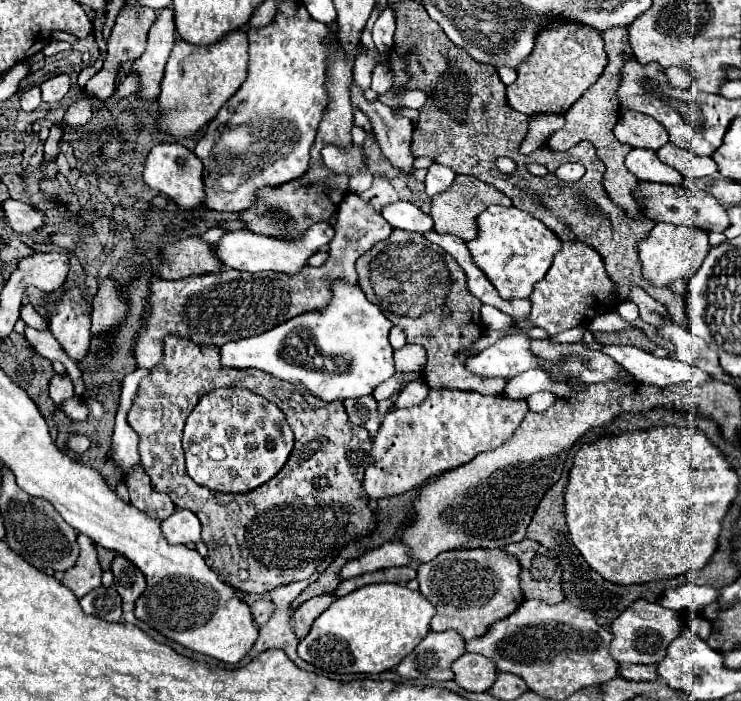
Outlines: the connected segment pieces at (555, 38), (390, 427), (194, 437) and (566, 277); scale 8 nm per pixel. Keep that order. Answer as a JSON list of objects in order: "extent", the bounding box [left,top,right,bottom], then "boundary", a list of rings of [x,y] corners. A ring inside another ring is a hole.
[{"extent":[508,22,608,114],"boundary":[[[552,22],[538,36],[528,60],[518,68],[518,80],[508,86],[508,104],[522,114],[564,114],[604,72],[608,64],[602,36],[582,24]]]},{"extent":[362,388,528,500],"boundary":[[[430,388],[422,404],[394,408],[384,416],[370,452],[374,464],[366,468],[362,486],[374,500],[404,494],[432,476],[468,464],[478,454],[510,440],[526,412],[528,404],[524,400],[512,400],[502,394],[482,396],[454,388]]]},{"extent":[182,388,294,492],"boundary":[[[218,388],[204,394],[188,416],[182,446],[186,470],[200,486],[248,492],[278,474],[294,446],[294,436],[284,414],[266,398],[242,388]]]},{"extent":[528,240,616,336],"boundary":[[[562,240],[560,252],[556,252],[548,274],[534,284],[530,294],[532,312],[528,314],[528,322],[544,328],[548,336],[556,336],[564,330],[586,326],[596,316],[616,310],[616,284],[608,278],[604,270],[604,260],[596,250],[580,240]]]}]

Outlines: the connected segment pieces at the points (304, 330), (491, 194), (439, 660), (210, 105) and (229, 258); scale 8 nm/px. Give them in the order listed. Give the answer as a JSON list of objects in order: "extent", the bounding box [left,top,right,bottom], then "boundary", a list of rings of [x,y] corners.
[{"extent":[220,280,394,402],"boundary":[[[342,280],[332,284],[332,300],[324,310],[300,314],[264,334],[242,338],[238,342],[228,342],[220,348],[220,366],[224,368],[258,368],[262,372],[268,372],[280,380],[302,384],[308,388],[316,398],[324,402],[344,402],[346,398],[360,398],[366,394],[372,394],[372,390],[382,384],[384,380],[392,378],[394,374],[394,360],[388,334],[392,330],[392,322],[384,316],[384,312],[366,300],[364,292],[358,286],[348,286]]]},{"extent":[432,176,512,240],"boundary":[[[456,176],[454,184],[450,186],[450,190],[446,190],[444,194],[432,198],[432,220],[434,220],[434,230],[440,234],[454,234],[462,240],[474,240],[478,234],[478,226],[476,226],[476,218],[480,212],[484,212],[488,206],[492,204],[500,204],[500,206],[512,206],[512,200],[506,198],[506,194],[502,194],[500,190],[496,190],[490,184],[484,184],[482,180],[474,178],[474,176]]]},{"extent":[396,632,464,680],"boundary":[[[430,632],[398,666],[396,674],[406,680],[452,680],[450,664],[464,654],[464,640],[458,632]]]},{"extent":[158,28,248,136],"boundary":[[[244,28],[232,30],[232,34],[224,34],[224,38],[220,38],[220,42],[216,42],[212,46],[192,46],[190,42],[176,38],[174,50],[166,64],[164,80],[160,84],[160,88],[162,88],[160,106],[162,106],[164,114],[162,114],[162,122],[158,126],[162,130],[172,132],[174,136],[190,136],[190,134],[198,132],[206,122],[210,122],[216,116],[216,112],[224,106],[224,102],[246,80],[246,66],[248,66],[246,62],[248,62],[248,36],[246,36]]]},{"extent":[216,216,334,274],"boundary":[[[334,216],[324,222],[316,222],[310,226],[300,238],[294,240],[284,240],[284,238],[272,238],[272,236],[262,236],[256,234],[248,228],[228,232],[218,244],[216,244],[216,254],[224,262],[224,266],[234,268],[234,270],[248,270],[248,272],[284,272],[284,274],[296,274],[308,264],[310,256],[316,254],[320,248],[324,248],[332,238],[334,238]]]}]

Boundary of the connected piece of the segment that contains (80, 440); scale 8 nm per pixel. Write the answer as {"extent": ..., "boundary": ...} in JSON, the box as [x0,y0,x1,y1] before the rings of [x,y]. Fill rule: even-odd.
{"extent":[68,434,90,452],"boundary":[[[70,434],[68,436],[68,448],[72,452],[86,452],[90,446],[90,440],[84,434]]]}

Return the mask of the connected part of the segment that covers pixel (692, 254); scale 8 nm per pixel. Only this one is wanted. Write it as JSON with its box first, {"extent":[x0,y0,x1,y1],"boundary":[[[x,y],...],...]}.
{"extent":[638,222,710,288],"boundary":[[[658,222],[645,239],[638,244],[638,256],[642,264],[642,274],[648,282],[660,288],[672,286],[676,280],[690,278],[692,270],[698,270],[704,256],[710,252],[708,234],[704,230],[684,228],[684,226],[672,226]]]}

